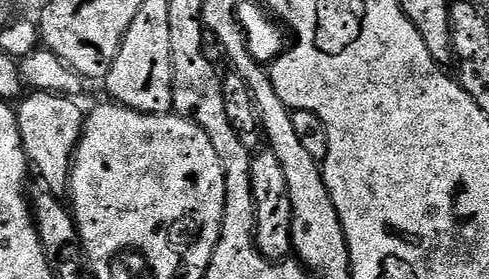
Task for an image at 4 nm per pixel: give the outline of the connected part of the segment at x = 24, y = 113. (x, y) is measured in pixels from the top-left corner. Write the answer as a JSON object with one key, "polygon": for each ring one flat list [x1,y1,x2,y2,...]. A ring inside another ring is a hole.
{"polygon":[[30,91,16,105,17,125,30,165,41,175,48,191,64,197,69,191,69,175,73,169,73,153,81,141,81,132,85,129,86,113,81,112,76,99,56,96,50,92]]}

